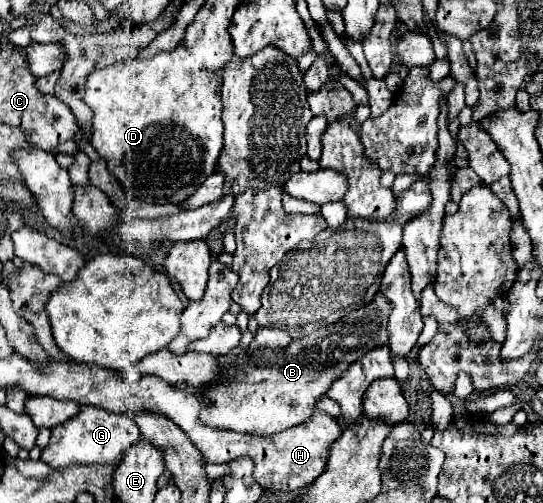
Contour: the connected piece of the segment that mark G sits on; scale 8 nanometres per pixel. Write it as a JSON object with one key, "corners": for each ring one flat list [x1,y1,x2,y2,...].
{"corners":[[82,406,76,418,66,420,52,428,48,446,42,450,46,464,56,470,68,466,118,466,124,458,128,446,136,440,136,422,126,414,110,414,108,410,96,406]]}

